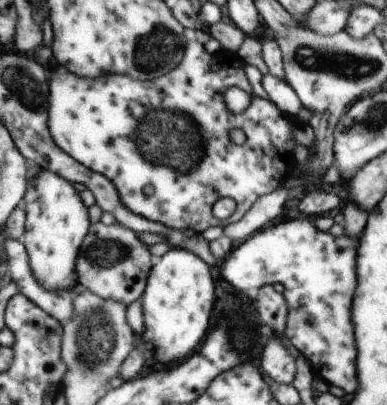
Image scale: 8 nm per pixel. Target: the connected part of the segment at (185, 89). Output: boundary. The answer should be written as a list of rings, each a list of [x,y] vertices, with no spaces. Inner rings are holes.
[[[194,40],[187,44],[181,65],[159,79],[143,83],[125,75],[87,79],[58,69],[52,71],[48,79],[47,125],[55,145],[91,171],[105,175],[115,185],[121,203],[135,215],[161,222],[177,231],[193,229],[194,233],[201,234],[209,227],[224,228],[239,221],[259,197],[283,188],[283,183],[291,179],[296,168],[294,131],[301,125],[296,118],[284,115],[271,99],[263,99],[263,95],[253,93],[255,87],[251,86],[251,79],[247,79],[247,65],[237,52],[221,49],[216,54],[209,54],[201,43]],[[231,87],[251,95],[248,111],[233,115],[225,107],[223,96]],[[141,109],[153,111],[145,115]],[[233,129],[245,132],[243,145],[231,143],[229,133]],[[223,197],[229,197],[236,203],[236,212],[227,220],[220,220],[211,213],[215,202]]]

